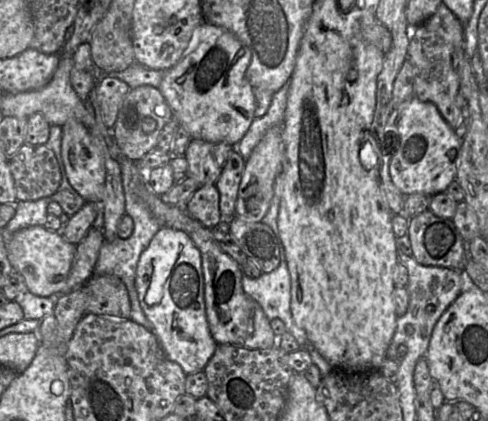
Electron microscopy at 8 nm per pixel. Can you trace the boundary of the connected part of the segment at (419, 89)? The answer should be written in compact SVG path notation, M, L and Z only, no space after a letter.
M443 3L422 25L412 30L408 47L408 59L414 66L414 96L433 103L445 121L456 128L462 120L462 110L455 100L461 80L453 67L452 54L457 46L463 46L465 25Z

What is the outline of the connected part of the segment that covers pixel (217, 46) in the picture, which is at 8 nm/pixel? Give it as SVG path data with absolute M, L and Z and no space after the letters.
M207 21L194 30L187 54L164 73L158 88L192 139L226 142L236 148L255 119L254 89L246 77L250 62L250 49L231 32Z

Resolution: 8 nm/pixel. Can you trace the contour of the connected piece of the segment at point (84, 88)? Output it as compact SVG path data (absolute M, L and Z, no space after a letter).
M89 42L77 48L73 60L74 65L70 73L71 84L78 97L84 102L96 81L101 81L107 75L94 64Z

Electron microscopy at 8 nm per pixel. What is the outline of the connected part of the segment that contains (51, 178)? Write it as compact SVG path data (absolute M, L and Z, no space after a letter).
M24 143L10 158L18 201L35 201L55 194L61 173L54 152L44 145Z

